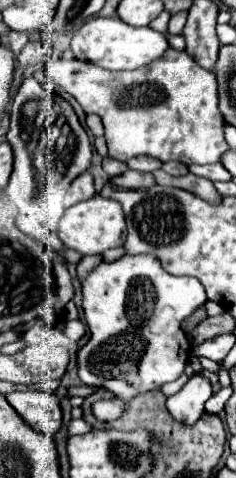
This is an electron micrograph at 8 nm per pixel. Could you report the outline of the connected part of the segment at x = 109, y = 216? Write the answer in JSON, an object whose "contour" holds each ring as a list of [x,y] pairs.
{"contour":[[[93,196],[85,202],[67,208],[59,224],[59,238],[65,242],[67,248],[77,250],[83,256],[103,254],[109,248],[123,246],[125,234],[127,234],[127,226],[125,226],[125,214],[121,210],[121,204],[115,200],[107,200],[103,196]]]}

